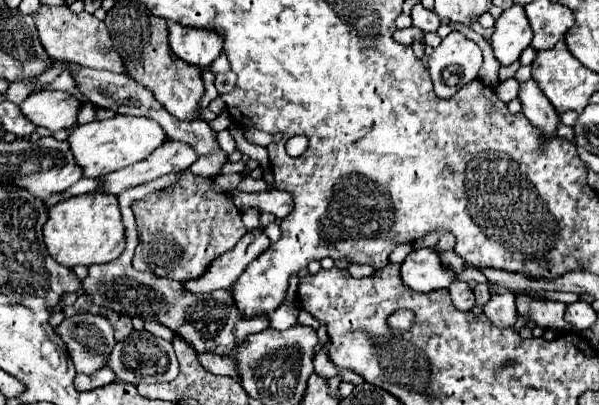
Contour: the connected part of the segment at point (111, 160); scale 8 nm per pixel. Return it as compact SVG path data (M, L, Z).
M119 114L109 120L93 120L89 124L79 124L73 128L73 132L67 138L67 144L71 148L71 154L81 166L85 178L101 178L105 174L117 172L121 168L127 168L143 158L147 158L157 146L161 146L165 140L165 132L161 126L149 118L139 116L125 116Z

